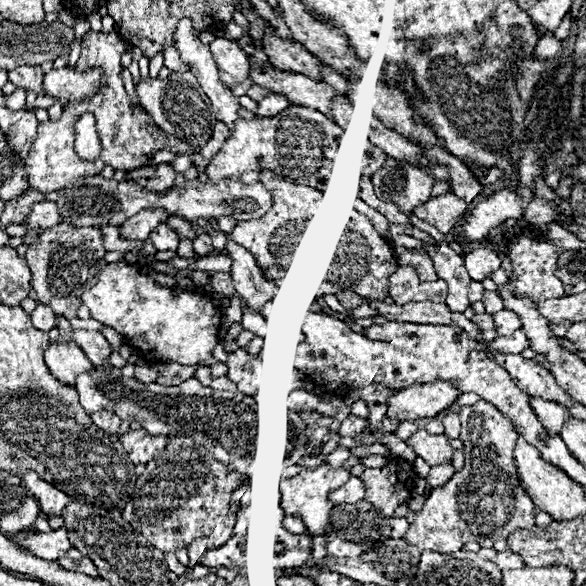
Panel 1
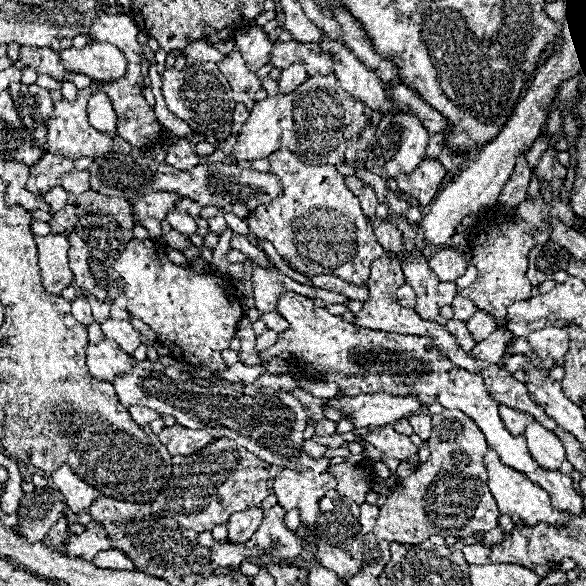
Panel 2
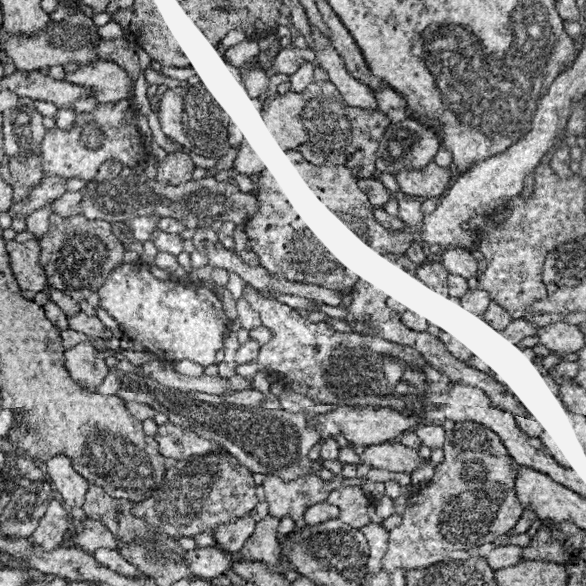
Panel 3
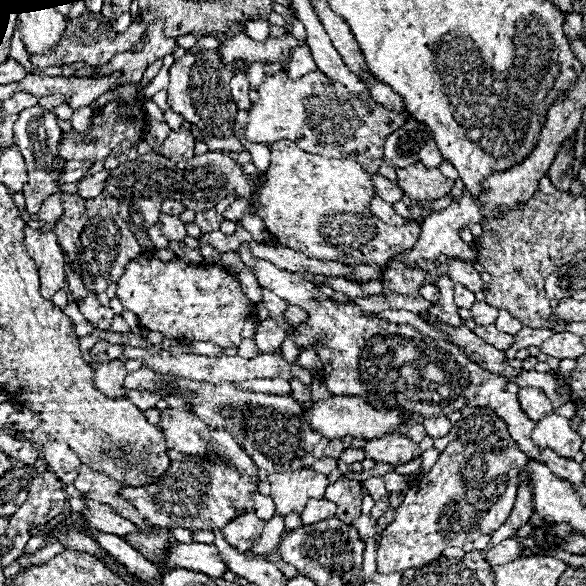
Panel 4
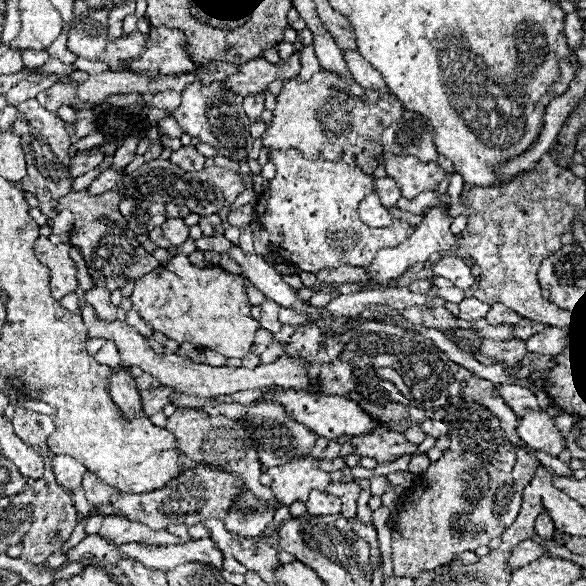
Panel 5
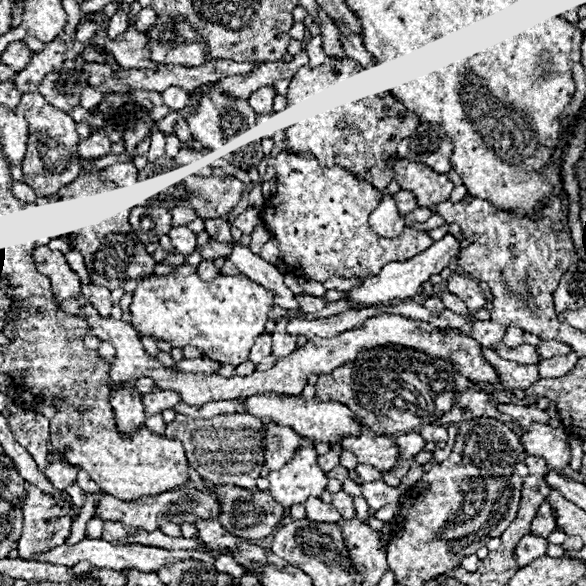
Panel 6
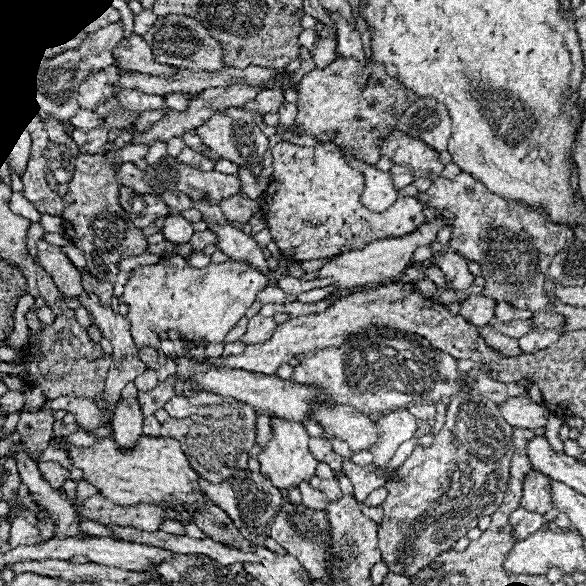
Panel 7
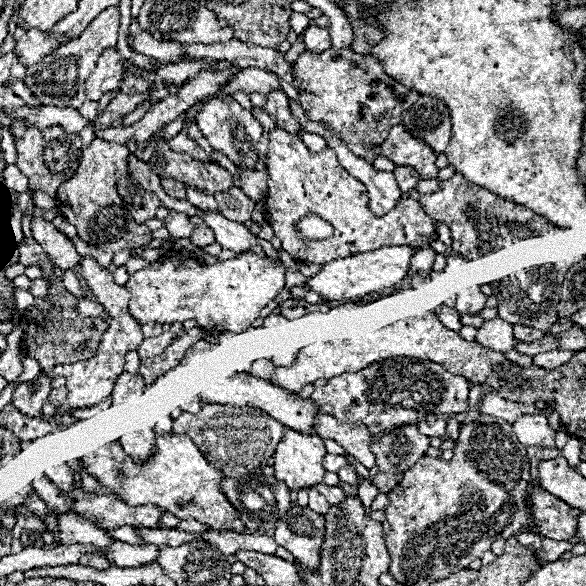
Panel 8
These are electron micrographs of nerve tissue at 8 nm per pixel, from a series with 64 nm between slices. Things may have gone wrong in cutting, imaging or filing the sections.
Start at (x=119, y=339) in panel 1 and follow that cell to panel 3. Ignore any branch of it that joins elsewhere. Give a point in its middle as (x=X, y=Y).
(x=108, y=320)

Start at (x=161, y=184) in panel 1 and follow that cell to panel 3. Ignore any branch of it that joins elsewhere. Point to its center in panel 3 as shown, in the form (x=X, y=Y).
(x=175, y=169)

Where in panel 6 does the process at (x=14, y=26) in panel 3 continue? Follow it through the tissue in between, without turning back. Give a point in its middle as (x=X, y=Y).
(x=44, y=18)

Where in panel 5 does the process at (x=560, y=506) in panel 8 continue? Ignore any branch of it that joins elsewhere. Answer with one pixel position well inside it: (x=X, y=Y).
(x=545, y=527)

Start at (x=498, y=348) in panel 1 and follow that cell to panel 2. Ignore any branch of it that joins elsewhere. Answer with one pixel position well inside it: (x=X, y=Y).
(x=492, y=350)

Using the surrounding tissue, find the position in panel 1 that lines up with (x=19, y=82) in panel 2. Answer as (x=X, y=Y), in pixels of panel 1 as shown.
(x=8, y=107)

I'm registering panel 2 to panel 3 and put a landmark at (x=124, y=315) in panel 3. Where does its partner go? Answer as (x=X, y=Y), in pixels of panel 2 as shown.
(x=153, y=315)

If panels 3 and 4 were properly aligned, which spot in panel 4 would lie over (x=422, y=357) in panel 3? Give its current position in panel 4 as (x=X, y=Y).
(x=454, y=348)

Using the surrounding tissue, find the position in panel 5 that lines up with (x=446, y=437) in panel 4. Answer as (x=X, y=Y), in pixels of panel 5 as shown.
(x=446, y=441)

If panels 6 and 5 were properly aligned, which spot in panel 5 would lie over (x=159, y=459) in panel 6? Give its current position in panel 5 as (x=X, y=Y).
(x=162, y=453)

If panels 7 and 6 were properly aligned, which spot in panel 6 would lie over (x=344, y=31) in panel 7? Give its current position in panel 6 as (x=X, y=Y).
(x=341, y=24)

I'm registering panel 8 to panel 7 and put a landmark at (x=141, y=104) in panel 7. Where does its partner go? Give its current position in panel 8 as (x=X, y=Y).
(x=136, y=88)

